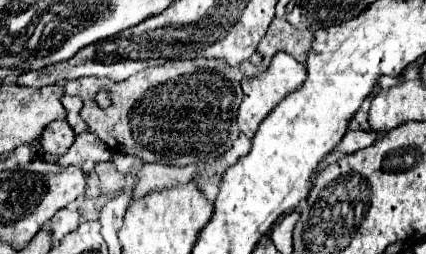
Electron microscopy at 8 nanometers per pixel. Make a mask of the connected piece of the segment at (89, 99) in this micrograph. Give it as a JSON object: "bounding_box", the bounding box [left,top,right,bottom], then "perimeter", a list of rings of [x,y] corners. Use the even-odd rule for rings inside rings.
{"bounding_box":[65,18,313,164],"perimeter":[[[273,18],[267,34],[259,42],[263,56],[261,68],[255,68],[249,60],[229,66],[219,58],[195,58],[195,60],[169,60],[163,66],[147,68],[123,82],[81,78],[65,84],[65,92],[83,100],[81,118],[89,124],[95,136],[99,136],[111,152],[135,154],[143,162],[167,162],[167,164],[197,164],[211,152],[225,152],[239,138],[237,108],[243,100],[241,80],[245,76],[257,76],[265,72],[271,58],[277,52],[287,52],[295,60],[305,62],[311,50],[313,32],[309,28],[297,30],[285,18]],[[99,88],[109,88],[113,104],[107,110],[97,108],[95,94]]]}

